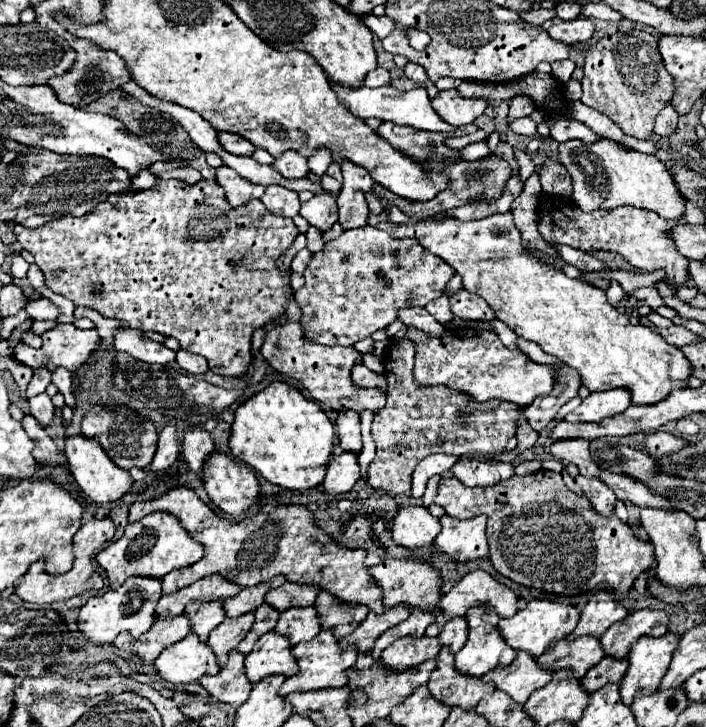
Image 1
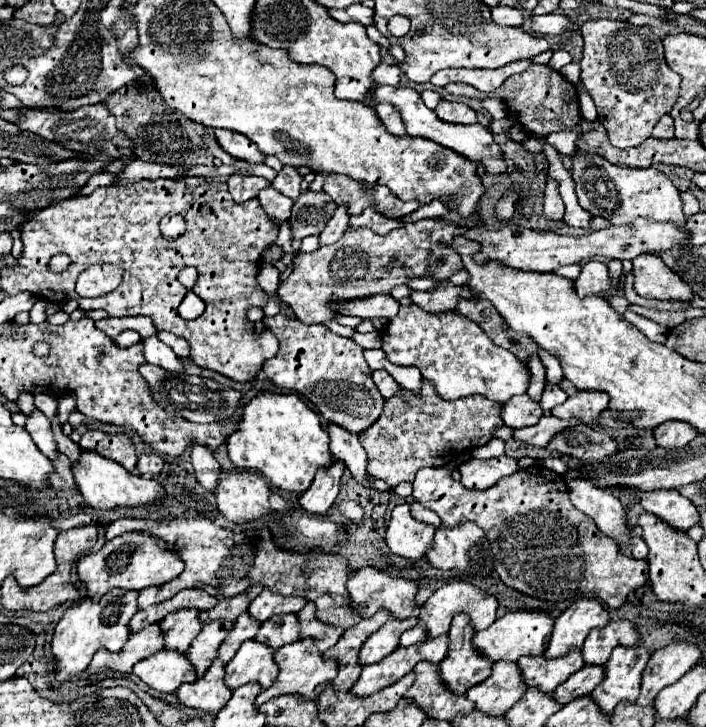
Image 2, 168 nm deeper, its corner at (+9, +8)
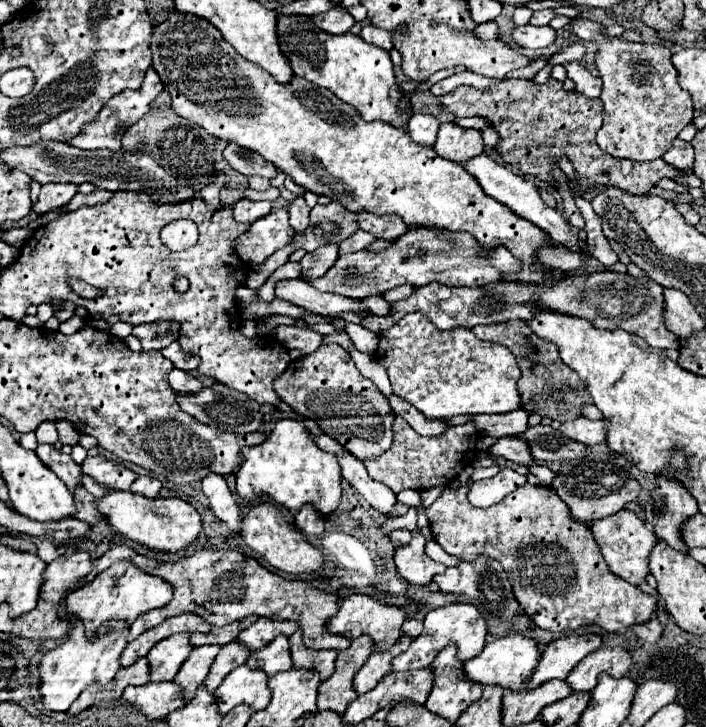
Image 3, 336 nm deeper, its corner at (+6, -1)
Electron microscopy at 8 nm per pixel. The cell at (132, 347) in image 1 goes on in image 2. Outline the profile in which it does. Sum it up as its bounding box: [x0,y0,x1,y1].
[144,337,184,375]

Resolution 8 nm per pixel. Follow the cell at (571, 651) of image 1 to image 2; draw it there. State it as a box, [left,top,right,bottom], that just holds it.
[518,651,582,693]

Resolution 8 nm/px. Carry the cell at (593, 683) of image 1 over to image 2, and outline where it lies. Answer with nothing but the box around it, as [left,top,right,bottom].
[552,665,604,705]

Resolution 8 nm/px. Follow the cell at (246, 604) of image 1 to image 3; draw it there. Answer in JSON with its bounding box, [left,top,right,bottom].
[191,616,257,646]

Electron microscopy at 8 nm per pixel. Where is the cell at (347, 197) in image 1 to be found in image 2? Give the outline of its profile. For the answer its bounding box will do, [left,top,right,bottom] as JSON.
[320,205,348,245]

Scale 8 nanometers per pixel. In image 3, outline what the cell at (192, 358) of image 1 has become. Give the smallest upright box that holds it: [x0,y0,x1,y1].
[161,342,197,372]

